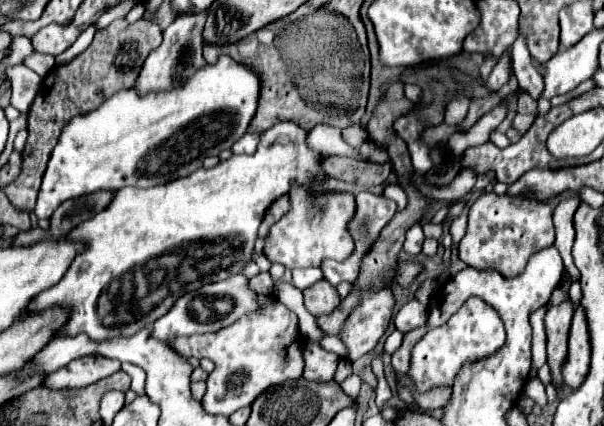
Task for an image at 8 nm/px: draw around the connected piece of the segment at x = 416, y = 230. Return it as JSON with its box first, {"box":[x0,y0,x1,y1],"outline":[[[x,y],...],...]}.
{"box":[403,224,423,256],"outline":[[[415,224],[407,230],[407,240],[405,240],[405,246],[403,250],[409,254],[409,256],[417,256],[421,252],[421,246],[423,246],[423,230],[421,230],[421,224]]]}

